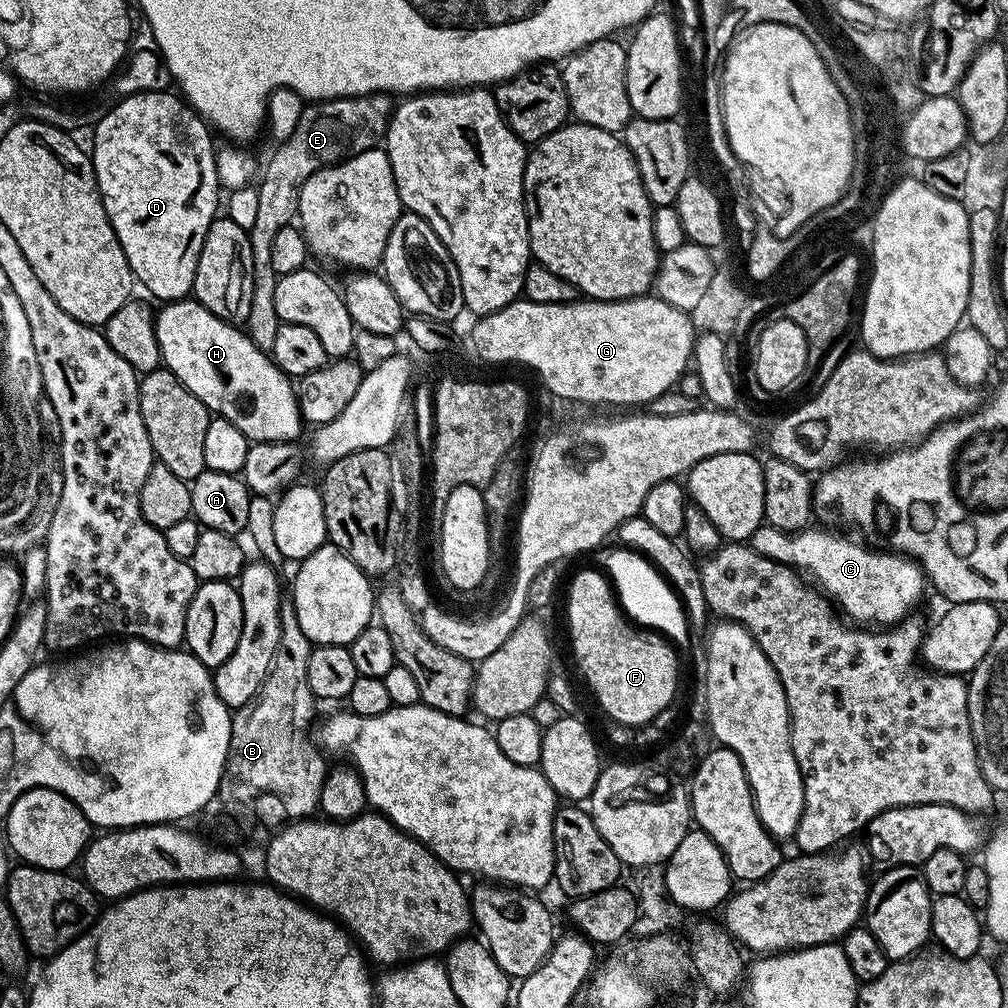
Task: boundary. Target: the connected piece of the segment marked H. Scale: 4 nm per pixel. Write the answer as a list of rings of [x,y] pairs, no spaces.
[[[195,298],[173,300],[161,308],[164,309],[157,311],[155,317],[163,367],[174,373],[182,386],[186,386],[190,394],[194,394],[208,407],[209,413],[215,414],[219,419],[234,422],[234,426],[238,426],[238,430],[242,430],[242,434],[246,434],[250,442],[282,443],[301,439],[302,417],[297,389],[288,375],[272,360],[271,355],[263,352],[253,342],[247,331],[218,318]]]

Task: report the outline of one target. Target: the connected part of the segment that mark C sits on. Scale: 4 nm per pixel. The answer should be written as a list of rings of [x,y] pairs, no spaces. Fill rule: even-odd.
[[[761,526],[754,530],[750,547],[758,554],[803,574],[857,625],[891,626],[899,624],[905,616],[913,615],[915,608],[912,607],[923,598],[926,589],[926,577],[919,564],[899,552],[877,550],[848,536],[851,535],[824,526],[809,526],[801,532],[783,532]]]

